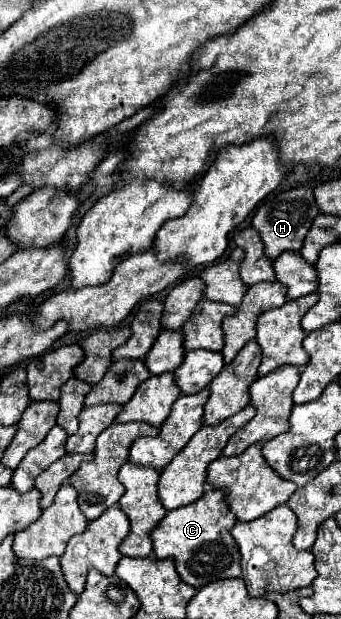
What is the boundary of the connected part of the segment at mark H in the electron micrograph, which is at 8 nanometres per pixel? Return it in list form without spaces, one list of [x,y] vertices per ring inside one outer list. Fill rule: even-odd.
[[[300,186],[288,192],[280,192],[280,194],[272,194],[268,196],[256,210],[254,218],[252,218],[252,228],[260,234],[260,240],[264,244],[264,254],[274,260],[278,258],[282,252],[292,250],[298,252],[302,248],[302,240],[312,224],[312,220],[320,214],[314,196],[312,196],[312,188],[310,186]]]

